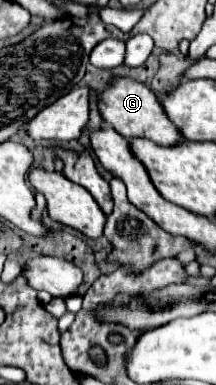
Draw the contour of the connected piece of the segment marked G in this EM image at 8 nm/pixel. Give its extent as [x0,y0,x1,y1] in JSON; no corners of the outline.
[97,76,185,146]

